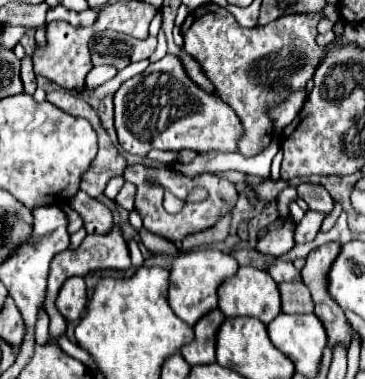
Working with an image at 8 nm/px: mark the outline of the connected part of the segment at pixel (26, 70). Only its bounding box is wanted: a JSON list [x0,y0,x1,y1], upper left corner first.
[21,56,37,94]

